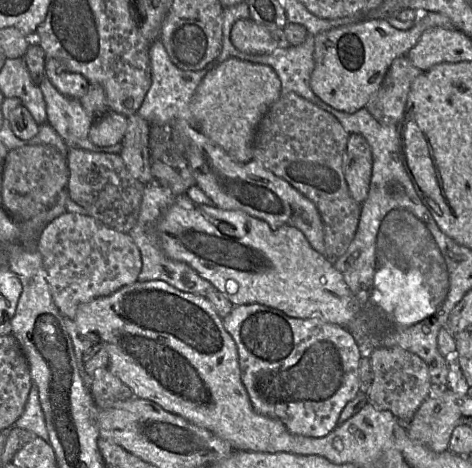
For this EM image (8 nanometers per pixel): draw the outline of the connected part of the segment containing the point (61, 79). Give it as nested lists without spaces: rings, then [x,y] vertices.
[[[46,58],[45,76],[60,93],[70,98],[79,100],[88,90],[89,82],[83,75],[63,70],[53,59]]]

